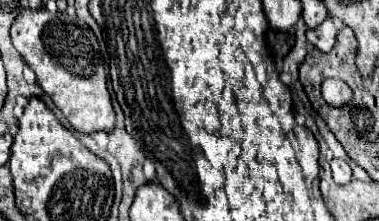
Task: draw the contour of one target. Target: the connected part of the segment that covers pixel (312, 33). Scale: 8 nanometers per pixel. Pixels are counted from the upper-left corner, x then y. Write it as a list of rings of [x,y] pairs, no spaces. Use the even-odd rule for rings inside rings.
[[[326,18],[320,26],[316,26],[316,28],[312,28],[312,30],[306,30],[306,38],[308,38],[308,42],[312,44],[312,46],[316,46],[318,50],[322,50],[322,52],[330,52],[332,50],[332,46],[334,46],[334,38],[336,38],[336,26],[332,24],[332,20],[330,18]]]

